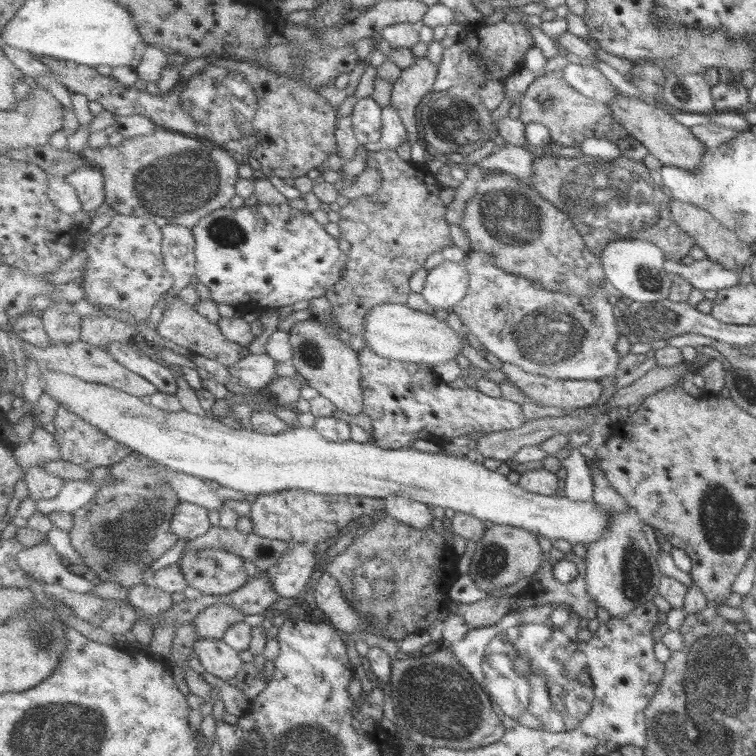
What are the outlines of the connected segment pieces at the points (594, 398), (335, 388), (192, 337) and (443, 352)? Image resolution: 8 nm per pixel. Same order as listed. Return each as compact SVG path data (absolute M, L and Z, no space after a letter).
M504 362L500 370L507 375L512 384L520 388L521 392L542 406L557 406L559 409L575 411L592 407L604 396L604 388L598 380L550 378L540 374L532 374L524 368L508 362Z
M306 318L305 321L296 323L290 330L290 335L295 352L293 363L297 371L309 380L309 385L333 400L339 410L346 414L365 412L361 353L356 352L351 344L348 345L344 340L327 333L324 325L314 319Z
M176 295L173 298L171 304L164 312L164 317L159 322L157 329L164 338L172 340L195 354L200 354L215 361L219 361L227 368L236 367L236 364L239 364L240 361L244 361L250 354L250 350L247 346L230 340L223 333L219 324L212 322L203 314L200 314L196 306L186 303L180 295Z
M390 303L375 306L367 316L366 332L362 334L366 344L379 355L390 360L410 362L432 367L456 361L462 354L465 342L448 321L433 314L410 308L407 304Z

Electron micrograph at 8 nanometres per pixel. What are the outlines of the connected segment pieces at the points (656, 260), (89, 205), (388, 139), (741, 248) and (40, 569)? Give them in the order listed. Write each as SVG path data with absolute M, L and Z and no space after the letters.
M637 239L614 241L606 247L601 259L609 282L634 302L649 305L660 302L669 295L672 279L664 270L663 252L655 244Z
M82 168L67 176L78 191L84 211L98 210L107 202L106 177L101 168Z
M394 106L384 108L384 129L382 140L376 143L365 144L367 152L396 150L409 141L408 130Z
M674 199L673 208L669 210L669 213L672 215L673 222L706 252L708 259L720 263L720 266L726 267L728 270L735 271L744 268L744 264L753 254L746 240L742 240L737 233L728 230L726 226L720 225L707 210Z
M49 540L26 547L19 555L19 563L26 573L44 584L61 585L82 594L92 594L96 588L94 582L64 566L58 549Z

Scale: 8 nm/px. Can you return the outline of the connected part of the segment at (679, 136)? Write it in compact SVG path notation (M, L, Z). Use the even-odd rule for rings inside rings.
M618 92L616 101L608 103L618 120L662 165L680 167L684 171L698 171L702 163L702 155L707 149L698 142L696 136L686 126L682 126L660 107L654 107L642 98L634 99Z

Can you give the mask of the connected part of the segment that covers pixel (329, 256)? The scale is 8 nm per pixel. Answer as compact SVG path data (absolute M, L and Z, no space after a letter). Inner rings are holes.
M289 203L270 205L268 222L260 220L257 207L244 205L215 210L206 216L193 229L197 241L197 276L209 287L211 298L224 304L258 301L260 306L292 306L300 300L313 300L326 297L343 278L344 268L351 262L351 255L346 254L324 224L308 212L292 208Z

